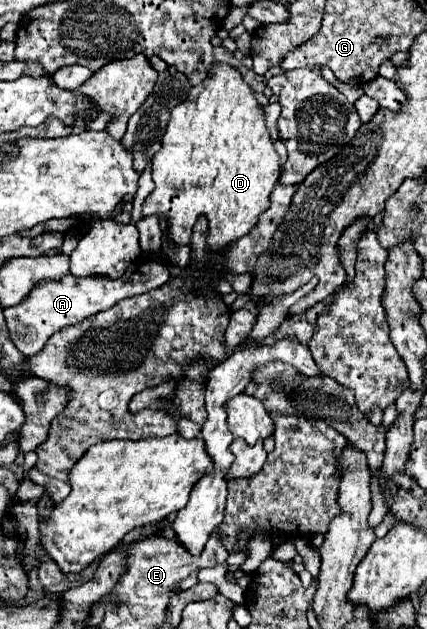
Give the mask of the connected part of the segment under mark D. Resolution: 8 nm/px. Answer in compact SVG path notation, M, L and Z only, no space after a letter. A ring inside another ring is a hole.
M214 63L208 69L206 79L198 87L194 85L190 89L186 101L174 107L174 113L170 113L170 125L162 137L162 149L154 155L152 165L156 189L146 197L142 213L164 215L170 225L170 241L176 247L190 243L190 233L198 215L206 215L210 223L206 243L208 251L214 253L216 259L224 247L250 233L258 221L258 215L268 209L270 193L280 177L280 161L266 129L264 109L256 101L252 87L232 65L226 63Z

